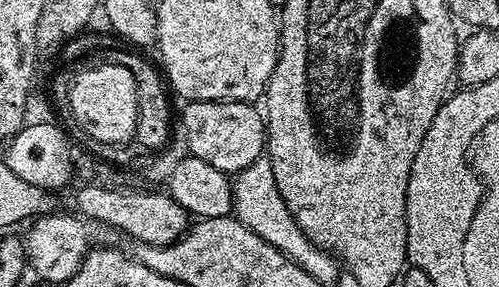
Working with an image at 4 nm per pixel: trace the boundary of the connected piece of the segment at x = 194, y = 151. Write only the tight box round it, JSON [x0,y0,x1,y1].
[182,100,266,174]

